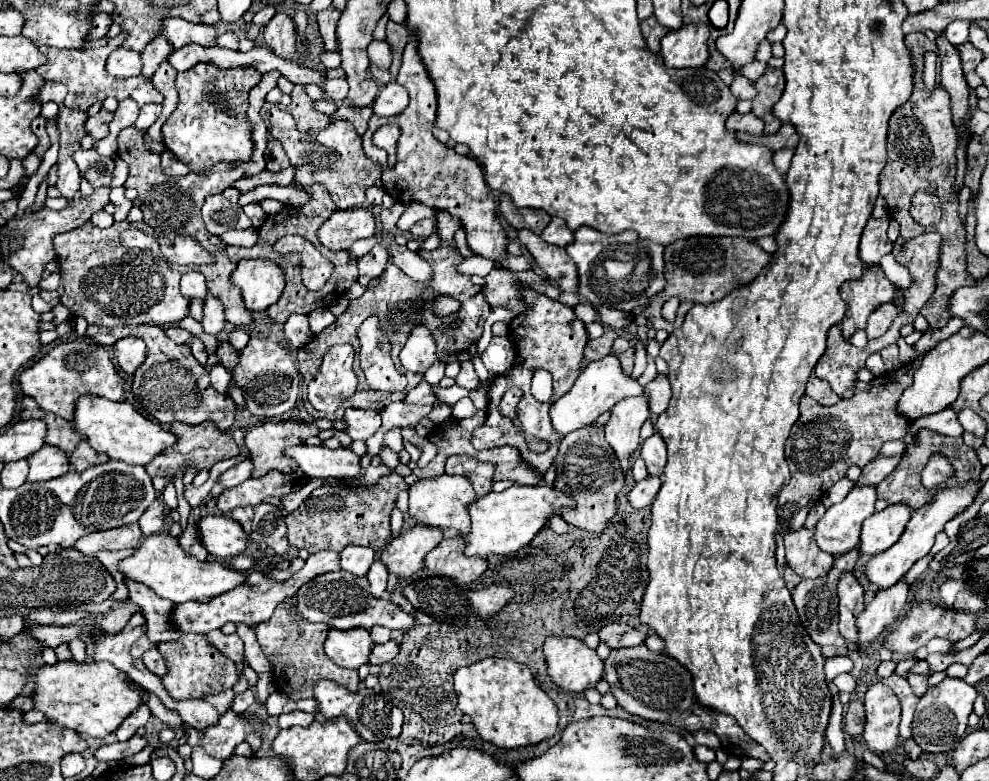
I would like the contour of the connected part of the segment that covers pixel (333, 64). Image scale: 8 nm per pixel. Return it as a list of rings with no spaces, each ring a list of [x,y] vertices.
[[[321,50],[319,54],[319,62],[325,66],[325,68],[337,68],[341,64],[341,56],[337,52],[329,52],[329,50]]]

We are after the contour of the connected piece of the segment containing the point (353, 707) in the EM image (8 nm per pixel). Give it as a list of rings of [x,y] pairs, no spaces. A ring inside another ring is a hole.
[[[321,680],[315,684],[315,700],[319,702],[319,714],[323,718],[337,718],[345,716],[347,722],[359,732],[359,736],[367,742],[381,742],[383,738],[399,738],[401,726],[403,726],[403,712],[383,696],[383,692],[361,688],[357,692],[351,692],[333,680]]]

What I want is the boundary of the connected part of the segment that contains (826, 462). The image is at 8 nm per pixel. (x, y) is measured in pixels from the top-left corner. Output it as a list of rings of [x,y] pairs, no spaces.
[[[919,358],[889,374],[877,376],[869,384],[855,382],[853,396],[843,398],[839,400],[839,404],[829,408],[817,404],[811,396],[801,398],[801,416],[793,424],[785,444],[785,458],[791,470],[791,482],[779,492],[779,516],[783,514],[785,504],[805,508],[813,502],[819,502],[853,464],[861,468],[869,464],[879,454],[883,442],[903,438],[907,446],[913,444],[913,436],[907,434],[909,420],[903,420],[903,416],[895,412],[895,400],[899,400],[901,392],[911,384],[915,368],[919,368]]]

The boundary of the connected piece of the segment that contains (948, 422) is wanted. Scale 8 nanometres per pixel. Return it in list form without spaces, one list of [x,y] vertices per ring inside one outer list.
[[[945,408],[939,414],[929,414],[929,416],[915,420],[915,424],[911,426],[909,432],[913,434],[919,428],[927,428],[927,430],[933,430],[943,436],[961,436],[963,434],[963,426],[961,426],[957,412],[953,408]]]

